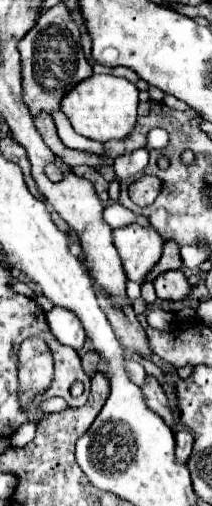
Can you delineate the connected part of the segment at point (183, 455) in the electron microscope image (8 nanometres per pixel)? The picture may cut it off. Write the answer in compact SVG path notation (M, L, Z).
M177 431L175 433L175 455L177 455L179 463L185 463L189 459L191 447L193 447L191 431Z

